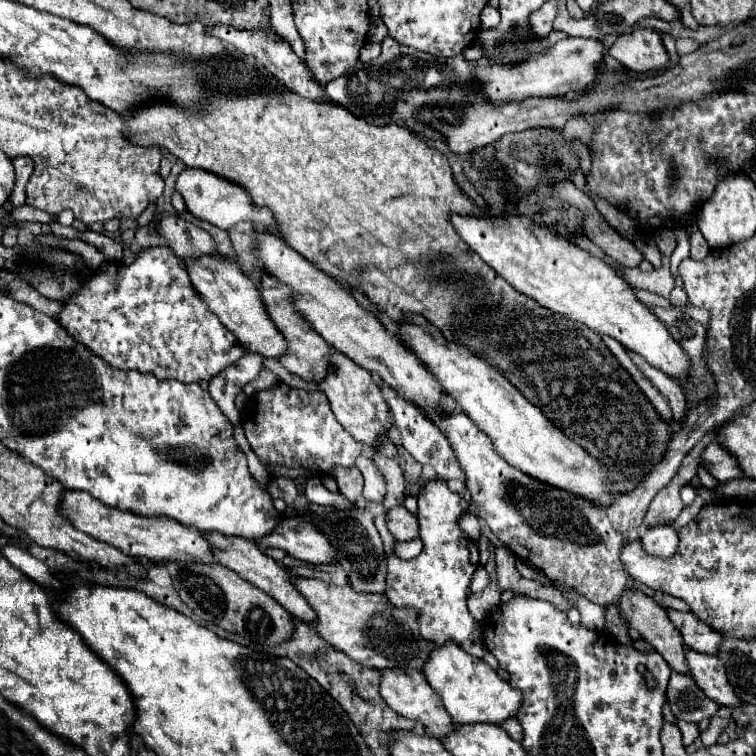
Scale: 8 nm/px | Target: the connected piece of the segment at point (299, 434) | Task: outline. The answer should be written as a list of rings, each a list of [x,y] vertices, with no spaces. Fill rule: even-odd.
[[[281,383],[275,389],[261,391],[255,401],[243,409],[243,431],[249,445],[263,463],[283,463],[327,473],[331,467],[353,467],[363,445],[355,441],[335,419],[329,401],[317,391],[293,389]]]

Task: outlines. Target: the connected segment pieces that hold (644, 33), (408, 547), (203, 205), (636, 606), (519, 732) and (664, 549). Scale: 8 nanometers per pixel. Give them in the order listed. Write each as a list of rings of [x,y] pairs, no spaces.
[[[635,29],[631,35],[621,35],[609,47],[609,55],[625,69],[637,73],[661,73],[669,67],[669,55],[663,47],[661,35],[651,29]]]
[[[413,539],[413,541],[397,541],[393,543],[393,553],[399,557],[399,559],[411,559],[411,557],[417,557],[421,551],[421,539]]]
[[[183,169],[177,177],[175,187],[187,205],[187,211],[203,221],[209,221],[221,229],[231,229],[239,223],[253,223],[257,227],[273,227],[273,215],[265,207],[255,207],[243,187],[237,183],[229,183],[217,175],[211,175],[209,171],[195,171],[195,169]]]
[[[625,591],[625,597],[623,597],[617,605],[621,605],[623,615],[625,615],[629,627],[637,629],[637,631],[641,633],[641,637],[643,637],[647,643],[651,643],[651,645],[663,655],[663,659],[669,663],[669,667],[671,667],[673,671],[689,675],[689,665],[687,665],[687,661],[685,661],[685,643],[683,643],[683,639],[681,639],[679,629],[671,623],[669,615],[665,613],[665,609],[663,609],[661,605],[657,605],[651,597],[647,597],[647,595],[641,593],[641,591]]]
[[[515,717],[507,719],[505,723],[501,723],[501,727],[505,727],[505,731],[515,739],[515,741],[521,741],[523,739],[523,729],[519,727],[519,721]]]
[[[661,525],[661,527],[651,527],[647,531],[643,531],[643,535],[639,537],[645,553],[653,555],[653,557],[667,557],[675,553],[675,547],[679,545],[679,537],[677,531],[671,529],[669,525]]]

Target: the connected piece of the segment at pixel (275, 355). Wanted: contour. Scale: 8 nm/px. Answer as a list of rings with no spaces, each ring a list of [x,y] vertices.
[[[201,257],[201,259],[185,259],[189,277],[193,287],[199,291],[201,299],[207,303],[207,307],[219,317],[219,321],[241,341],[241,345],[251,351],[259,353],[261,357],[271,357],[271,359],[281,359],[287,353],[287,341],[281,335],[281,331],[275,327],[271,321],[265,301],[259,295],[257,285],[245,277],[235,261],[229,261],[225,257]]]

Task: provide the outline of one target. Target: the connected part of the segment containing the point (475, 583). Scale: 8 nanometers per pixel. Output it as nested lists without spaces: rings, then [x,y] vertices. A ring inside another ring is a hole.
[[[479,567],[477,571],[475,571],[475,575],[473,575],[473,581],[471,581],[471,591],[473,593],[477,593],[477,591],[481,591],[481,589],[485,589],[487,587],[487,583],[489,583],[489,577],[487,577],[487,571],[485,571],[485,567]]]

